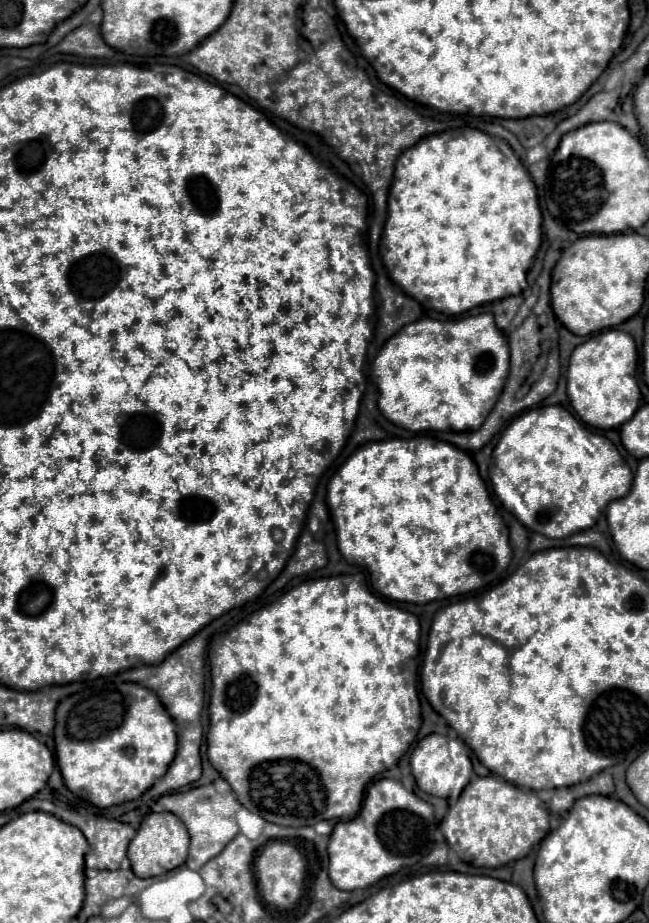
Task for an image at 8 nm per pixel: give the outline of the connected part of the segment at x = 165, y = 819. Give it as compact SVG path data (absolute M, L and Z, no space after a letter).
M170 812L148 814L140 824L134 840L128 846L128 858L132 862L132 872L138 878L152 878L160 876L168 870L174 870L184 864L188 856L188 830L182 820Z

